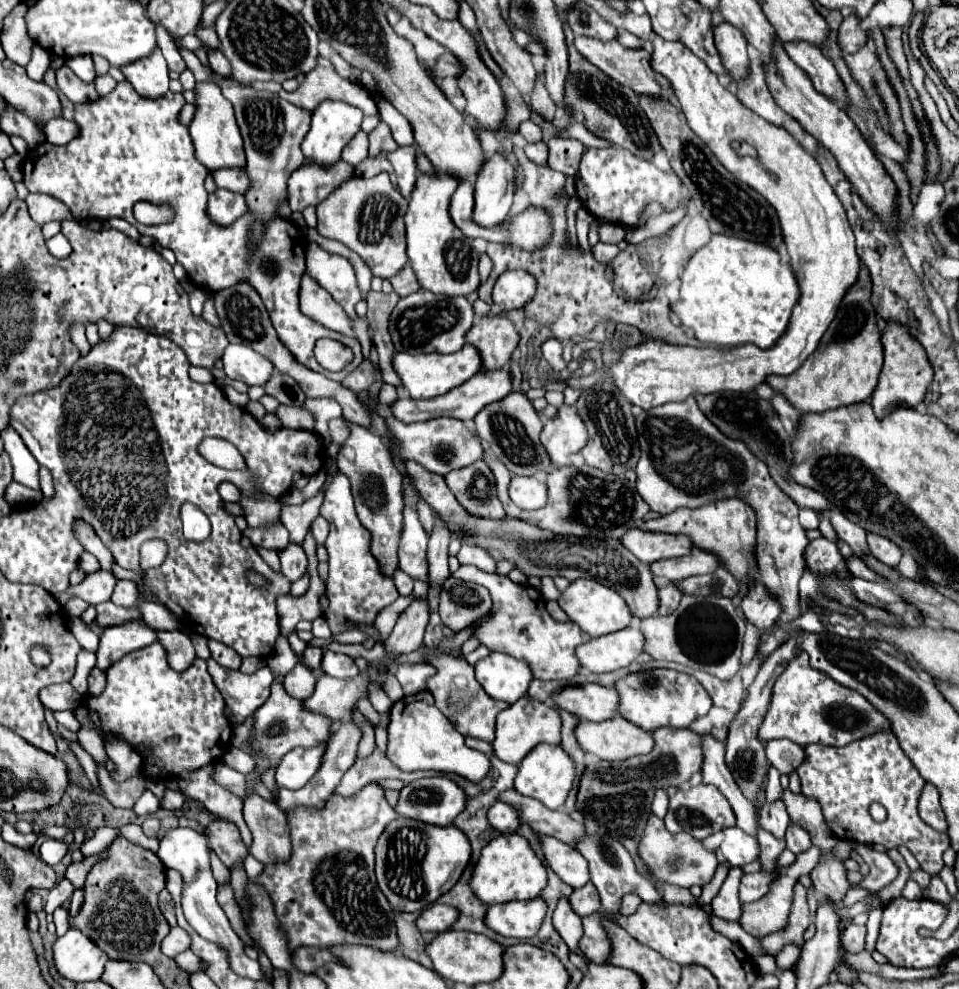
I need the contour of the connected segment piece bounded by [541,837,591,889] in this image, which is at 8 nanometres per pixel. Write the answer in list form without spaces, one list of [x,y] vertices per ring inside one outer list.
[[[541,837],[541,843],[543,843],[543,853],[547,857],[547,863],[567,885],[579,889],[581,885],[591,881],[587,861],[581,853],[577,853],[577,849],[553,837]]]

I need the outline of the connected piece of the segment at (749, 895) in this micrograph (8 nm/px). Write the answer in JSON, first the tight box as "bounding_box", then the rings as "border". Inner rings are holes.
{"bounding_box":[739,873,775,901],"border":[[[751,873],[741,879],[739,887],[739,899],[741,901],[757,901],[769,893],[769,887],[775,879],[775,873]]]}

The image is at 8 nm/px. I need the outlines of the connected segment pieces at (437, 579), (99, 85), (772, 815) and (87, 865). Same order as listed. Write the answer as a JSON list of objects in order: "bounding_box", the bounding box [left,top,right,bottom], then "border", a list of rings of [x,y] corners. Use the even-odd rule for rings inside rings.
[{"bounding_box":[427,519,451,585],"border":[[[437,519],[431,539],[429,539],[429,547],[427,547],[427,567],[429,567],[429,585],[443,585],[445,579],[451,575],[449,567],[447,567],[447,547],[449,547],[449,539],[451,533],[447,529],[447,525]]]},{"bounding_box":[93,73,117,95],"border":[[[105,73],[105,75],[97,77],[93,83],[95,83],[95,89],[97,89],[97,93],[99,93],[99,95],[111,93],[111,89],[117,85],[117,81],[115,81],[115,79],[113,79],[109,73]]]},{"bounding_box":[759,799,789,837],"border":[[[777,799],[773,803],[765,803],[765,813],[761,813],[759,823],[775,837],[785,837],[785,829],[789,827],[789,815],[787,815],[783,799]]]},{"bounding_box":[65,849,109,889],"border":[[[103,849],[103,851],[95,853],[95,855],[85,857],[81,863],[71,863],[71,865],[67,867],[67,871],[65,871],[65,877],[71,881],[71,885],[73,885],[75,889],[83,889],[83,883],[85,883],[85,877],[87,877],[89,869],[91,869],[95,863],[107,859],[107,855],[109,855],[109,851]]]}]

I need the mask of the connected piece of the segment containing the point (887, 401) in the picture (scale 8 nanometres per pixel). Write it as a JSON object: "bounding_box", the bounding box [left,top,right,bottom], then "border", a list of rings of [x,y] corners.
{"bounding_box":[871,323,933,415],"border":[[[887,323],[887,331],[883,335],[883,349],[885,349],[885,365],[879,375],[879,383],[871,395],[871,407],[875,415],[887,415],[895,407],[917,407],[923,403],[925,393],[933,381],[933,367],[925,357],[925,349],[905,333],[903,325]]]}

